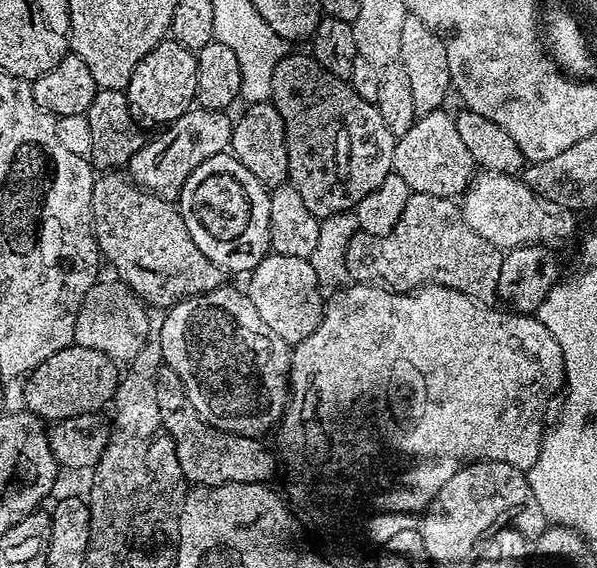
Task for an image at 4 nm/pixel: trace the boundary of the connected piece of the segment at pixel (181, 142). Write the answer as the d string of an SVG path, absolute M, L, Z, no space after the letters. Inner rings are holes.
M199 106L185 111L183 117L179 117L162 130L165 131L162 135L157 135L154 139L152 136L139 149L139 153L131 157L127 171L132 182L158 195L160 199L176 200L187 177L191 177L191 173L199 169L203 161L207 161L212 155L222 154L230 146L233 123L227 116L228 114L220 111L206 111Z

